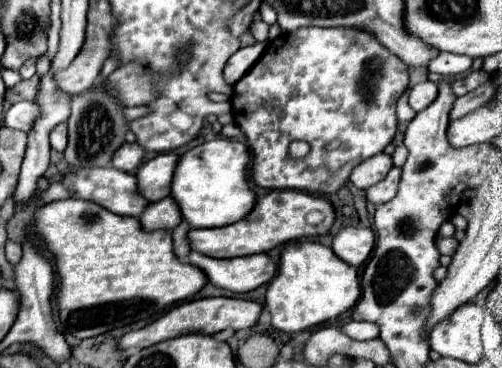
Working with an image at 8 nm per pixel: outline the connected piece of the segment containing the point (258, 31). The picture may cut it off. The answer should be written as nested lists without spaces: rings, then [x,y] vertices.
[[[260,18],[250,24],[250,32],[252,32],[256,42],[266,42],[268,40],[269,29],[270,26],[266,22],[262,22]]]

